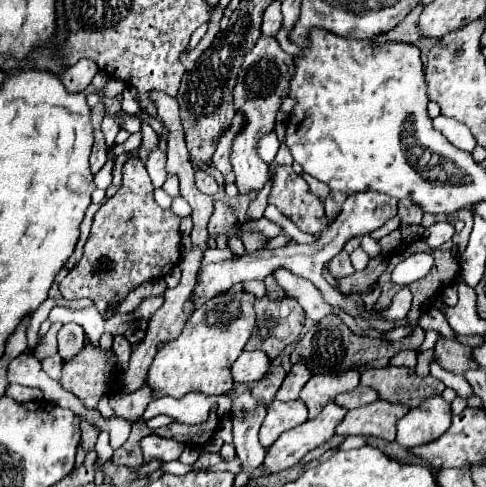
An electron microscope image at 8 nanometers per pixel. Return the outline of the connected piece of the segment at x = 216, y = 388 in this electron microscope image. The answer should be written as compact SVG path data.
M237 292L219 294L217 298L205 302L205 306L197 308L187 320L183 332L177 338L167 340L155 354L155 360L147 374L147 384L155 390L155 396L183 396L189 390L201 390L215 396L227 394L233 386L229 370L243 352L243 346L249 340L255 324L253 302L253 294Z

